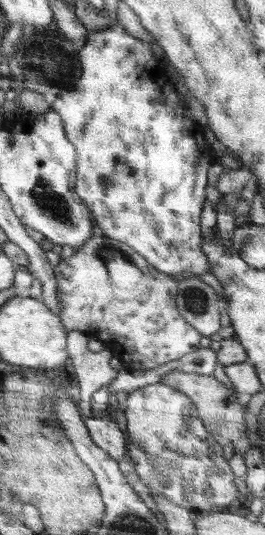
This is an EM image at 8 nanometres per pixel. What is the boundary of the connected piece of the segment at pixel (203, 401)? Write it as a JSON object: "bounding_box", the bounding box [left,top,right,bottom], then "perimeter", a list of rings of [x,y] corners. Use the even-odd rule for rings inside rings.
{"bounding_box":[160,371,244,441],"perimeter":[[[182,371],[169,372],[161,378],[160,382],[172,385],[191,397],[200,412],[201,419],[206,425],[210,425],[210,432],[219,434],[231,441],[236,440],[240,434],[244,434],[244,406],[238,402],[233,387],[222,386],[212,376]]]}

